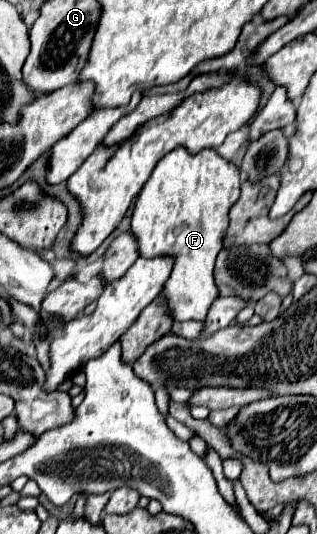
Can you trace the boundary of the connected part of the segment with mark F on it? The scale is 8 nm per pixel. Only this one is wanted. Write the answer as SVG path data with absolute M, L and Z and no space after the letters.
M184 147L170 151L158 161L150 179L142 187L132 211L130 231L138 241L140 257L174 259L174 269L160 293L166 299L166 309L174 321L190 321L190 319L204 321L212 301L218 297L212 269L214 269L214 259L222 249L224 229L228 229L228 209L238 201L238 197L240 197L238 169L232 163L228 163L224 157L220 157L214 149L204 149L194 157L190 157L190 153Z

